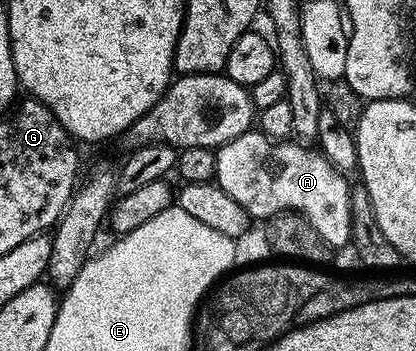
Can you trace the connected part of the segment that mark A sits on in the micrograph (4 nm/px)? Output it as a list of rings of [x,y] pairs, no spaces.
[[[252,131],[245,132],[216,149],[215,182],[226,194],[235,198],[250,217],[277,216],[292,210],[301,213],[310,224],[320,226],[333,216],[331,209],[337,201],[351,200],[351,192],[345,185],[346,177],[336,171],[320,151],[308,152],[297,144],[281,142],[273,152],[273,160],[277,164],[253,164],[253,135]]]

